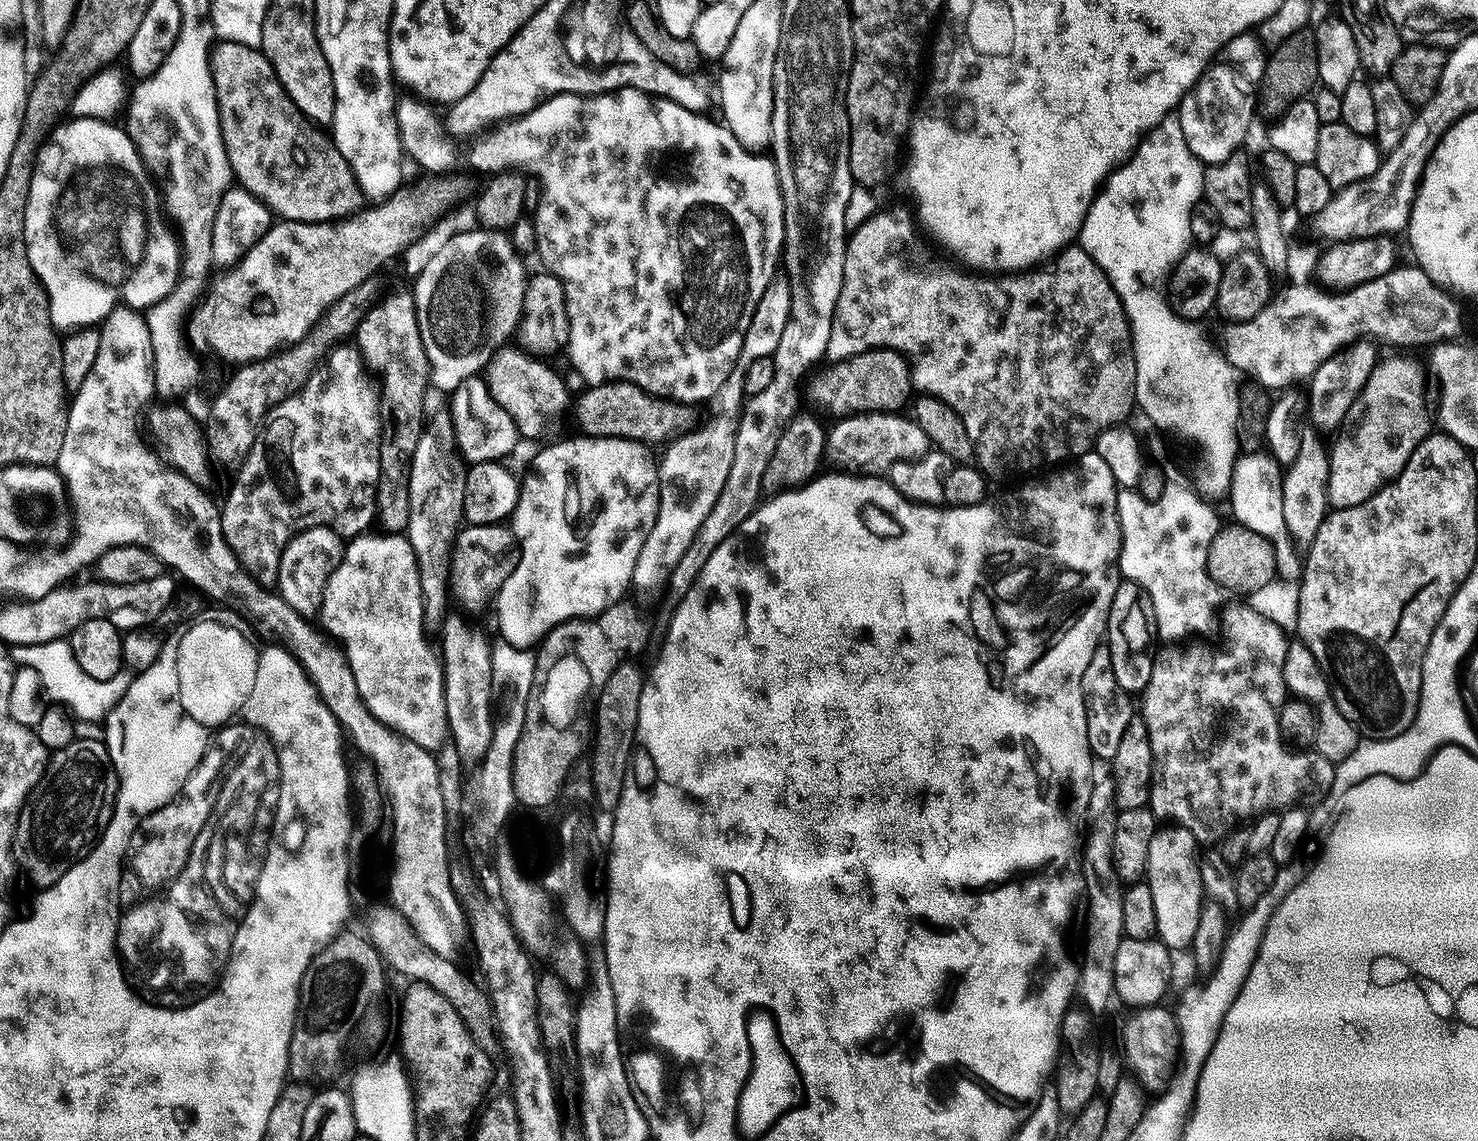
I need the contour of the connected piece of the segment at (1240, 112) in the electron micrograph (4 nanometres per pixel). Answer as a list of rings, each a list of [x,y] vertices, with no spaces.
[[[1227,62],[1213,63],[1180,100],[1178,115],[1186,146],[1190,146],[1192,153],[1205,166],[1224,162],[1235,152],[1241,151],[1240,143],[1248,136],[1252,112],[1254,116],[1257,104],[1253,85],[1233,65]]]

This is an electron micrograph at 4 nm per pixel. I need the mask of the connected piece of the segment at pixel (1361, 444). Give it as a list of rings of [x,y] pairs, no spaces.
[[[1398,354],[1402,356],[1392,356],[1389,360],[1381,359],[1377,363],[1375,370],[1370,374],[1370,378],[1366,382],[1364,389],[1358,394],[1358,398],[1354,402],[1354,406],[1350,406],[1350,410],[1346,414],[1344,423],[1340,425],[1338,429],[1338,437],[1336,445],[1331,445],[1330,455],[1328,461],[1330,462],[1330,478],[1328,479],[1328,498],[1327,503],[1332,508],[1345,508],[1346,506],[1358,506],[1358,502],[1366,502],[1374,495],[1375,492],[1379,492],[1384,485],[1390,481],[1396,479],[1396,475],[1406,466],[1406,462],[1410,458],[1410,454],[1414,454],[1414,450],[1418,445],[1422,443],[1433,431],[1434,428],[1434,416],[1428,413],[1428,400],[1424,397],[1424,372],[1426,376],[1426,368],[1419,364],[1416,360],[1411,360],[1410,357],[1404,356],[1408,354]]]

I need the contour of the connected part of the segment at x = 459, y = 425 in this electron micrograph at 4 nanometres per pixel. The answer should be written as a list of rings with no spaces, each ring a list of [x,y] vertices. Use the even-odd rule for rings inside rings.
[[[479,375],[462,381],[455,392],[451,393],[450,400],[452,400],[452,432],[456,435],[454,447],[469,465],[503,461],[506,458],[504,456],[510,455],[515,450],[516,443],[521,443],[522,437],[514,426],[514,418],[510,418],[510,414],[506,414],[506,410],[502,410],[502,406],[498,406],[498,402],[494,402],[490,390],[484,385],[484,381]]]

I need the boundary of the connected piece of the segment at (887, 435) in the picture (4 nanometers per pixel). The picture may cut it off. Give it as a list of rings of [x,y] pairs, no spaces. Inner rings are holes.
[[[857,412],[855,416],[846,416],[835,421],[833,428],[829,427],[824,441],[824,454],[827,463],[832,463],[833,469],[844,474],[863,474],[878,476],[887,473],[897,460],[924,456],[930,450],[926,430],[916,424],[915,419],[894,412]]]

